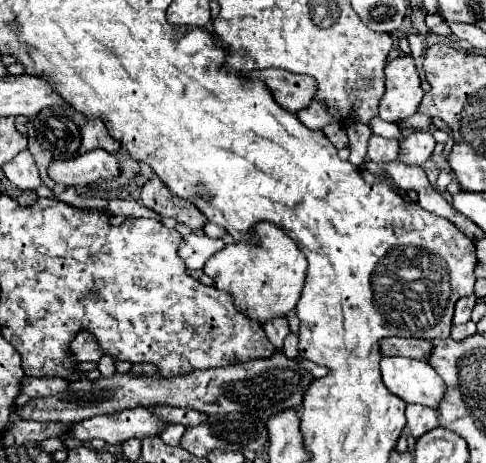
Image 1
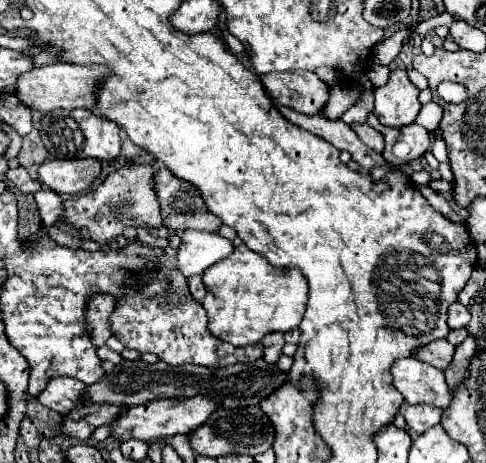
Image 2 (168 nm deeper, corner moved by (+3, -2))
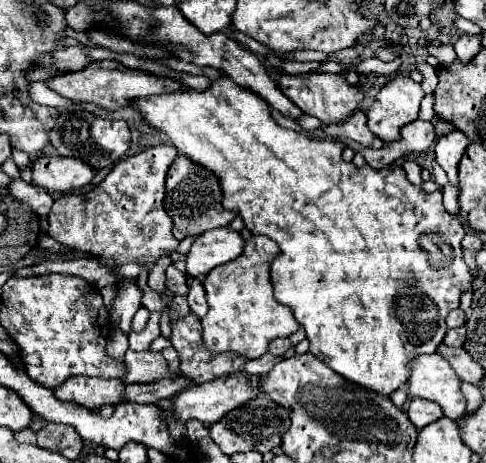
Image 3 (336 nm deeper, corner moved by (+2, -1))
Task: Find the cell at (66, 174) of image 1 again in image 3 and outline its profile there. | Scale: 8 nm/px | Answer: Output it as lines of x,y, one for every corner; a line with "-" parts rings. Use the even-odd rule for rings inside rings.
40,156
32,164
32,180
48,192
72,192
92,182
94,168
76,158

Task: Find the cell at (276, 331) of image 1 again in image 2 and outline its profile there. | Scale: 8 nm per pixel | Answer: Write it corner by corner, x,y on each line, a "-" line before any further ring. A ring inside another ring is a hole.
271,333
267,335
263,341
263,359
267,363
277,363
279,355
281,355
281,349
285,345
285,339
283,339
283,333

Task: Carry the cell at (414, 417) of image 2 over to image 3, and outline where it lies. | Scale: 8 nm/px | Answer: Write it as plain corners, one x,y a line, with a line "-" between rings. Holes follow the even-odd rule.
416,398
416,400
412,400
412,402
410,402
410,406
408,406
406,414
408,414
410,422
412,422
418,430
422,430
424,426
428,426
428,424
436,422
436,420
442,416
442,410
440,410
440,406
438,406
436,402

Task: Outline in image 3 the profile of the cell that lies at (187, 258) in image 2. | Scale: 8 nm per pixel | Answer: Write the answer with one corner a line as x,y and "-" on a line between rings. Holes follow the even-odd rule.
230,226
208,230
194,240
186,254
186,272
190,276
204,276
212,268
238,258
242,248
244,240
240,232
234,232

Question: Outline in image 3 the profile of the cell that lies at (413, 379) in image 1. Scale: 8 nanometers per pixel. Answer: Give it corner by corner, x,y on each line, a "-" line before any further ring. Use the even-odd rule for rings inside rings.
440,354
418,356
408,364
408,392
412,398
424,398
440,404
444,416
460,420
466,412
466,400
460,392
460,378

